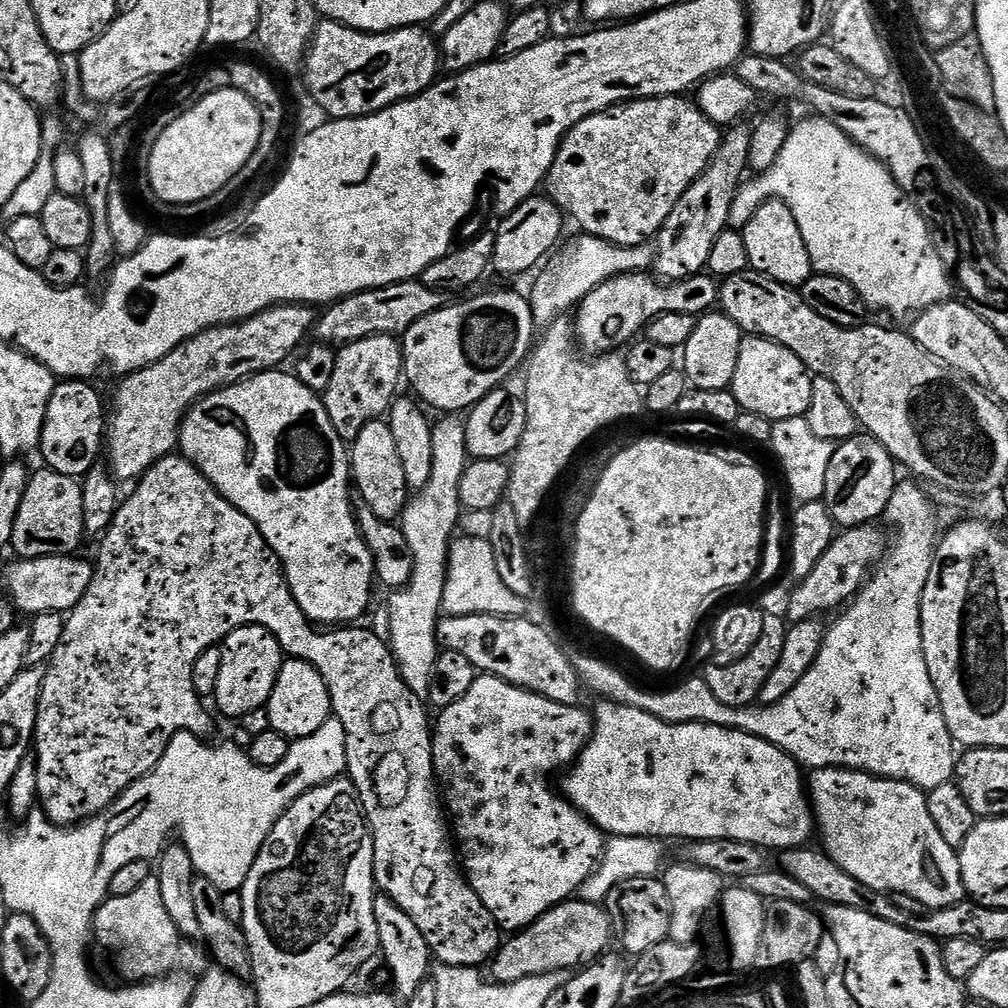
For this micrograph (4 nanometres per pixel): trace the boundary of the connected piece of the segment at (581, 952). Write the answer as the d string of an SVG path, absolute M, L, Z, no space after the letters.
M579 898L564 901L501 945L488 964L489 977L493 983L509 984L542 973L568 972L585 967L607 951L610 938L611 920L601 905Z

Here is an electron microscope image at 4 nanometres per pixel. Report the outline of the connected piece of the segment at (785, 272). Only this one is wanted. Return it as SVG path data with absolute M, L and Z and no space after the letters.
M767 200L765 204L758 206L758 210L754 210L754 218L750 218L750 222L742 231L751 271L797 290L814 274L810 250L806 250L802 230L798 230L798 222L794 222L794 214L790 214L790 206L786 206L786 202Z

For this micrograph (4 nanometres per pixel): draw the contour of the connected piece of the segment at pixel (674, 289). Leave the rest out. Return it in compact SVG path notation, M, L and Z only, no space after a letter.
M647 271L611 276L606 282L590 290L590 294L586 294L586 298L575 309L574 336L579 347L589 357L612 354L620 350L620 347L623 349L631 345L654 318L671 312L699 318L705 312L713 311L719 298L718 280L711 274L691 276L675 282L661 282Z

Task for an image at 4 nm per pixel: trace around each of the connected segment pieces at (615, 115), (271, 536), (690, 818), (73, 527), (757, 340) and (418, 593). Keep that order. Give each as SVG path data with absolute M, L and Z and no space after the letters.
M679 95L651 96L649 100L629 100L623 104L617 104L614 108L607 108L604 112L595 112L593 116L588 116L582 122L575 124L565 134L564 141L560 143L558 154L548 171L546 181L548 199L560 207L560 211L564 213L565 217L572 219L573 216L576 219L577 226L580 227L577 229L583 230L589 236L597 236L612 244L626 246L627 248L639 244L647 245L660 231L660 227L666 222L666 218L670 218L670 210L674 210L678 198L682 198L682 194L686 194L689 186L704 173L706 166L714 158L722 139L721 125L710 122L710 118L706 118L706 114L702 114L702 110L697 108L691 99L684 99L688 98Z
M273 370L259 372L257 376L247 376L245 380L239 380L237 384L231 384L228 388L220 388L217 392L211 392L209 396L204 396L201 400L196 401L185 412L184 420L180 424L178 448L184 459L189 460L218 489L220 495L226 497L238 511L246 514L246 518L250 518L250 522L254 522L258 526L262 538L272 547L274 554L280 560L288 589L298 602L298 606L306 614L308 621L316 626L352 626L359 621L356 619L367 610L368 603L372 600L374 573L372 571L372 555L366 542L360 537L360 531L352 513L350 452L346 447L346 441L340 437L338 430L334 430L334 422L330 422L330 414L326 414L323 399L306 386L302 386L300 379L291 371L284 371Z
M597 703L594 711L594 731L588 739L588 745L580 752L576 763L567 769L568 777L564 780L563 795L580 811L587 820L600 827L600 831L609 837L614 836L651 836L665 842L680 840L691 842L694 840L713 840L714 838L730 838L738 842L750 842L757 848L765 850L787 850L802 848L814 836L814 813L810 797L806 791L806 776L799 764L790 754L783 752L778 746L766 742L757 736L739 732L733 728L723 728L713 724L671 724L654 714L646 714L646 710L638 710L634 706L621 704Z
M41 467L41 472L33 471L28 478L26 494L22 494L22 506L18 506L18 518L14 518L14 534L12 535L11 551L19 559L50 558L51 556L71 556L76 547L86 540L83 520L83 486L75 476L58 474L51 468Z
M745 335L738 350L738 370L734 370L731 392L738 398L741 409L753 412L773 422L807 417L810 406L810 386L813 375L808 367L786 346L760 336Z
M440 418L432 424L434 464L430 469L430 482L426 482L426 486L409 499L398 520L400 529L406 534L406 546L410 546L414 570L410 574L410 582L389 595L392 597L388 600L386 643L400 667L400 677L408 689L421 698L428 695L430 674L434 674L434 662L442 651L436 640L436 627L442 617L448 552L462 513L458 486L462 482L464 467L470 462L465 455L464 426L465 421L460 418Z

